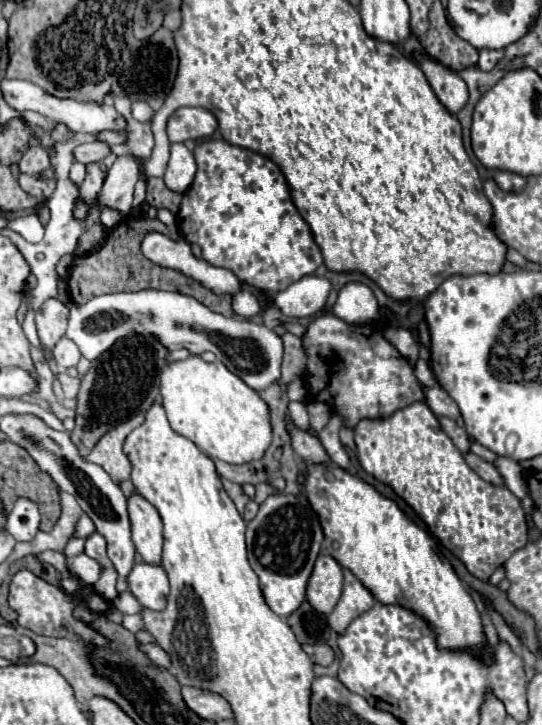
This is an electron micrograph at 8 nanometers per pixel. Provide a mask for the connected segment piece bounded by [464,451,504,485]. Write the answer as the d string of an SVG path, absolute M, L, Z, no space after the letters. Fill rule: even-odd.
M472 451L464 453L464 459L466 459L466 463L468 463L482 479L486 479L486 481L490 481L490 483L494 483L494 485L502 485L502 483L504 483L502 477L500 477L500 473L496 471L496 467L494 467L492 463L484 461L482 457L474 455Z

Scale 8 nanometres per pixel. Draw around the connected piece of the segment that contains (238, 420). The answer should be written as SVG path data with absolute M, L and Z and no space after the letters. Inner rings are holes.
M188 357L184 361L166 363L164 371L160 373L160 395L170 427L178 435L196 443L196 447L210 457L222 459L232 465L250 463L260 459L272 441L268 405L260 399L260 395L254 389L250 389L238 375L230 373L220 361L206 363L202 357Z

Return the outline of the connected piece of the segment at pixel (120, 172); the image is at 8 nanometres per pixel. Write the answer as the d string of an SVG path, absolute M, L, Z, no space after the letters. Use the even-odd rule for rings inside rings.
M122 155L110 167L100 193L100 207L108 205L118 209L122 215L132 211L132 193L140 177L140 161L134 155Z

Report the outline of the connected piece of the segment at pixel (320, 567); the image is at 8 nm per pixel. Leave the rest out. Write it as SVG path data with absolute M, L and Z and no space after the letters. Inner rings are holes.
M330 555L318 557L306 587L308 603L318 613L328 615L338 603L340 593L342 593L342 567Z

